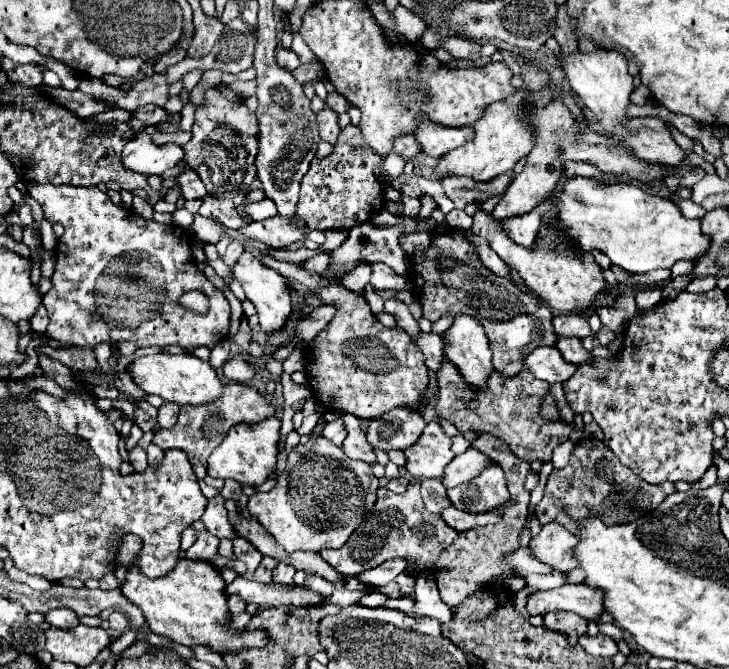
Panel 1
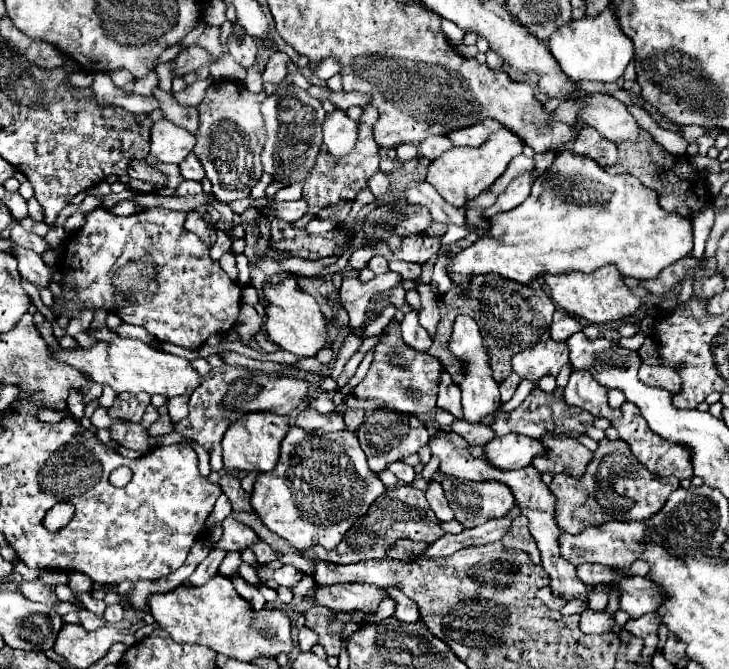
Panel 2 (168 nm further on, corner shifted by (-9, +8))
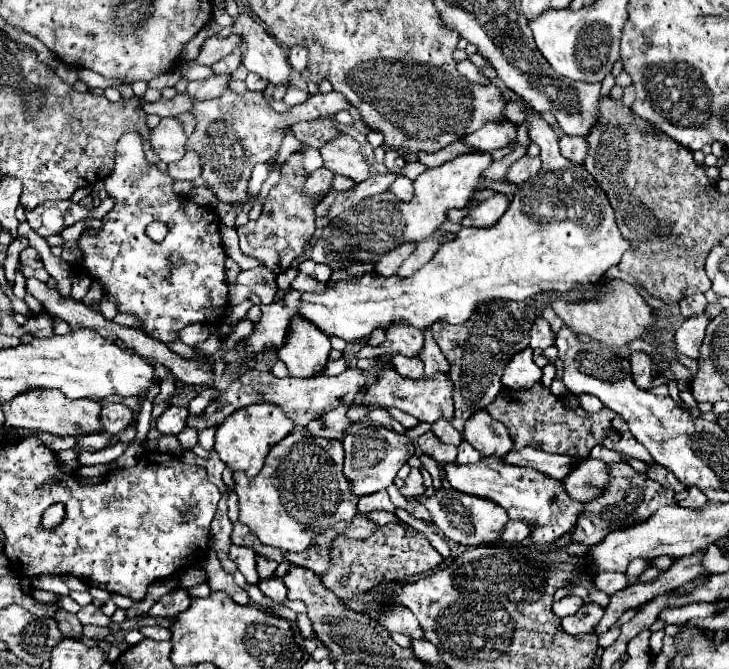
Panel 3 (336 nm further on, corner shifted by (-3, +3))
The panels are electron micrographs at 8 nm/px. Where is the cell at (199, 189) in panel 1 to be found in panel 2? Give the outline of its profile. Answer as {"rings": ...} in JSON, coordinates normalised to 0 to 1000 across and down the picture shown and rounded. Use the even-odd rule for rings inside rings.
{"rings":[[[261,230],[255,233],[255,239],[247,245],[247,257],[255,269],[269,269],[274,272],[280,266],[280,251],[274,245],[274,239],[269,236],[269,230]]]}

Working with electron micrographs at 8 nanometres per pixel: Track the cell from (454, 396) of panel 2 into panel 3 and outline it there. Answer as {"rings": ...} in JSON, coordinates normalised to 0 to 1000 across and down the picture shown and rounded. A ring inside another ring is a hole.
{"rings":[[[601,626],[595,635],[593,635],[593,647],[606,656],[609,662],[620,662],[620,665],[631,665],[634,662],[634,650],[620,641],[620,635],[612,629],[612,626]]]}

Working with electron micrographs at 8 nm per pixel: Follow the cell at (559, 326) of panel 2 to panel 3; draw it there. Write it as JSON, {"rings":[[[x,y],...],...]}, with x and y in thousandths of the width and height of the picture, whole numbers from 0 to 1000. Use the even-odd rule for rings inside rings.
{"rings":[[[738,474],[730,486],[730,495],[727,495],[727,519],[730,522],[749,522],[749,519],[760,516],[760,510],[763,510],[763,501],[754,492],[752,480],[746,474]]]}

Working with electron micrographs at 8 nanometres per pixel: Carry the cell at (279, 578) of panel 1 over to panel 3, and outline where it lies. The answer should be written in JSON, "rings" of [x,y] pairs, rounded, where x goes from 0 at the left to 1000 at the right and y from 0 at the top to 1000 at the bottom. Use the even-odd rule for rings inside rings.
{"rings":[[[384,862],[359,865],[359,868],[354,871],[354,877],[359,880],[359,886],[362,886],[365,892],[370,892],[370,895],[376,895],[376,898],[384,898],[384,901],[392,895],[392,886],[395,886],[395,880],[392,880],[392,874],[390,874],[390,868],[387,868]]]}

